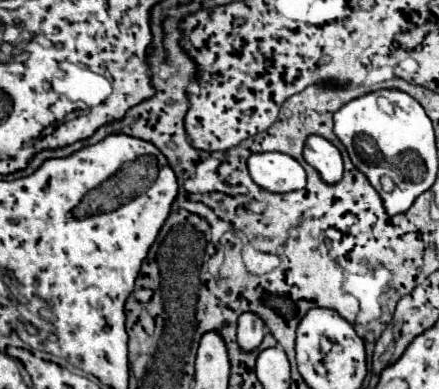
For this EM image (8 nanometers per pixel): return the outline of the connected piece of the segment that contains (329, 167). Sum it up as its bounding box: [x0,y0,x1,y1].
[304,135,342,183]

